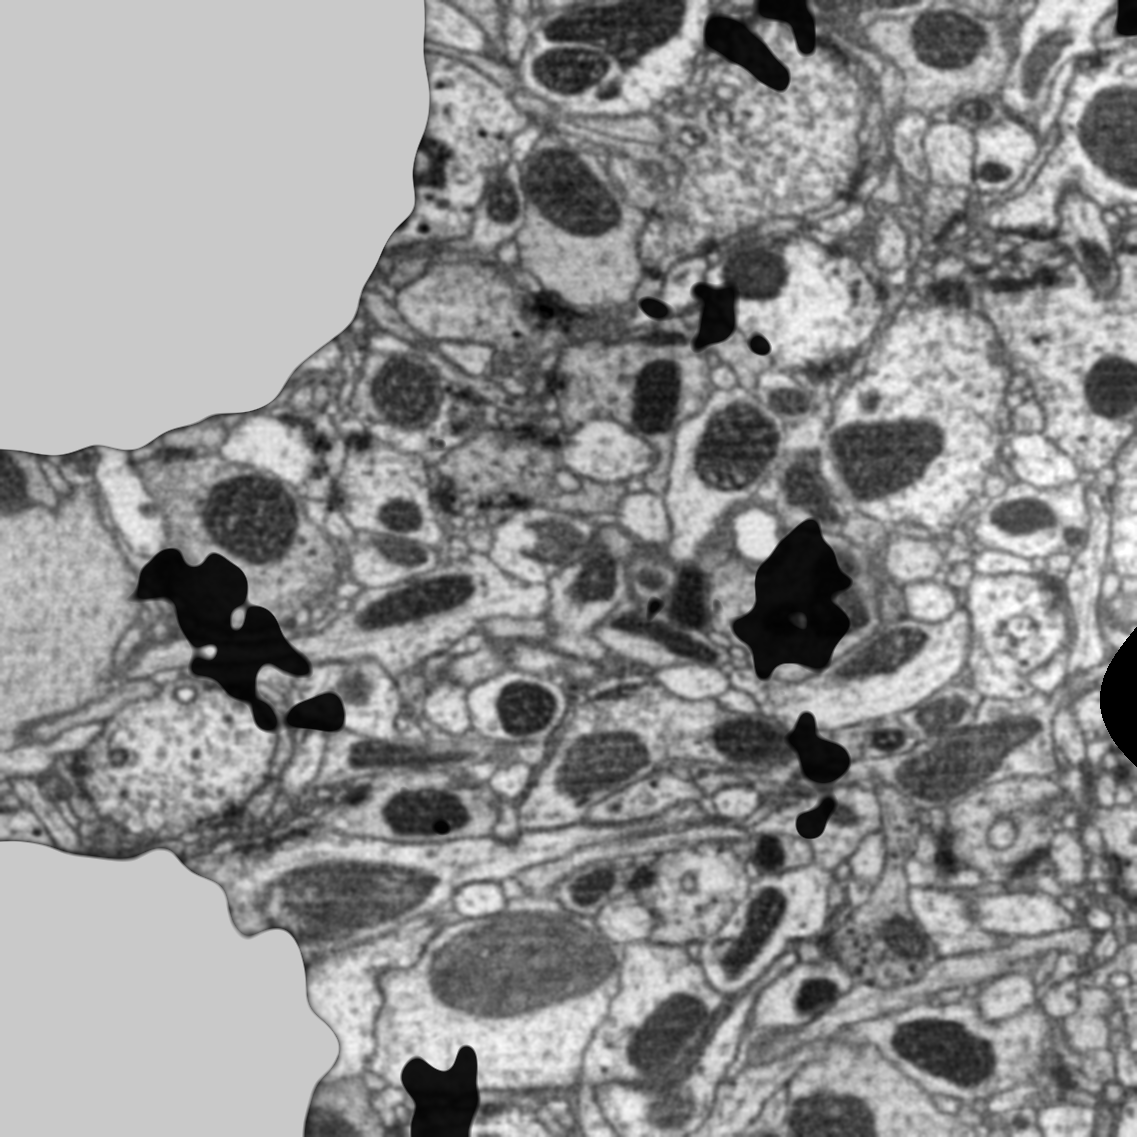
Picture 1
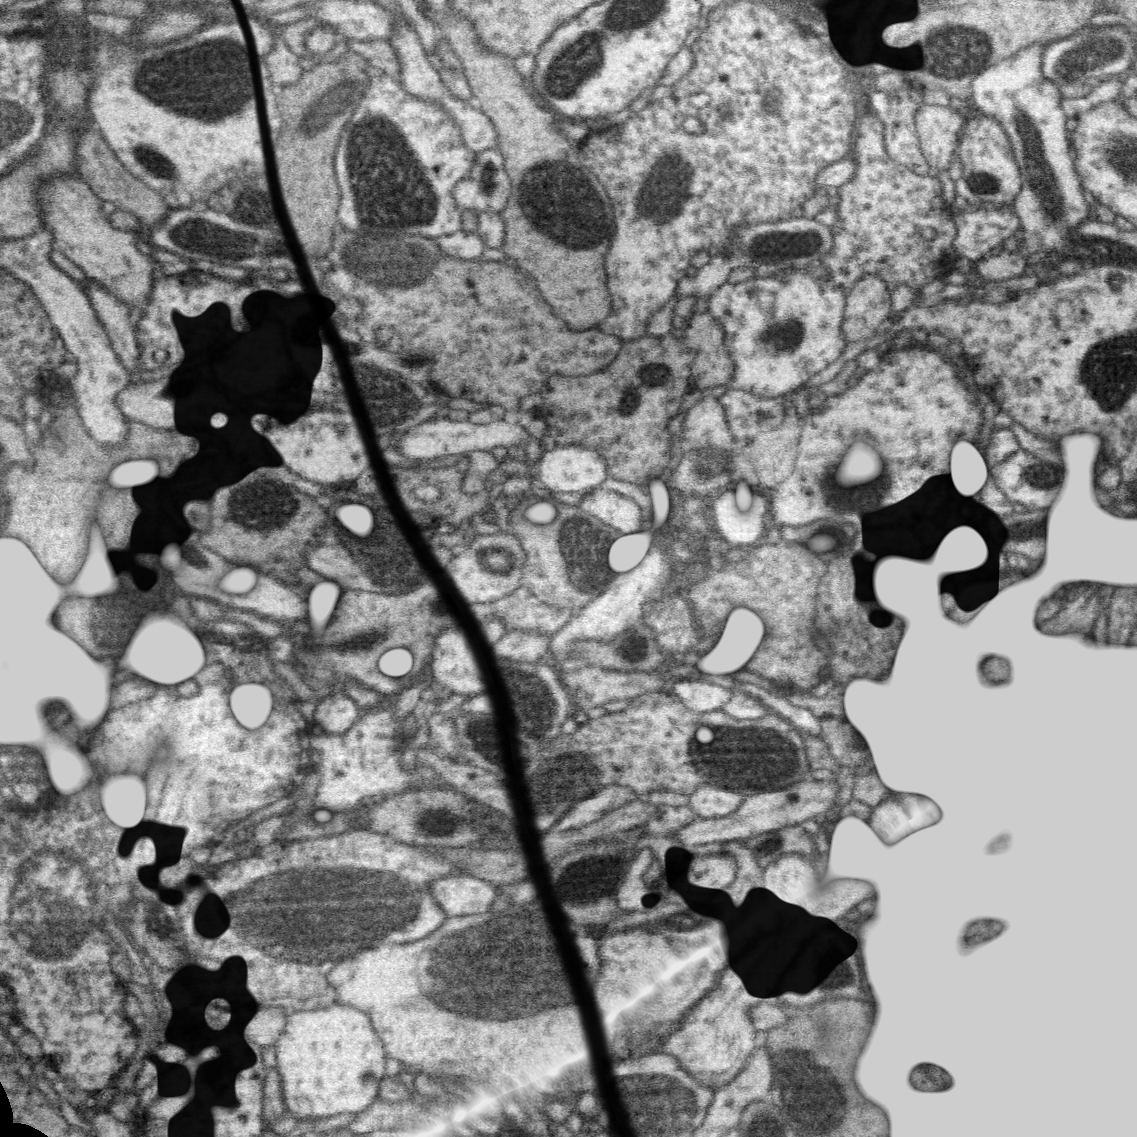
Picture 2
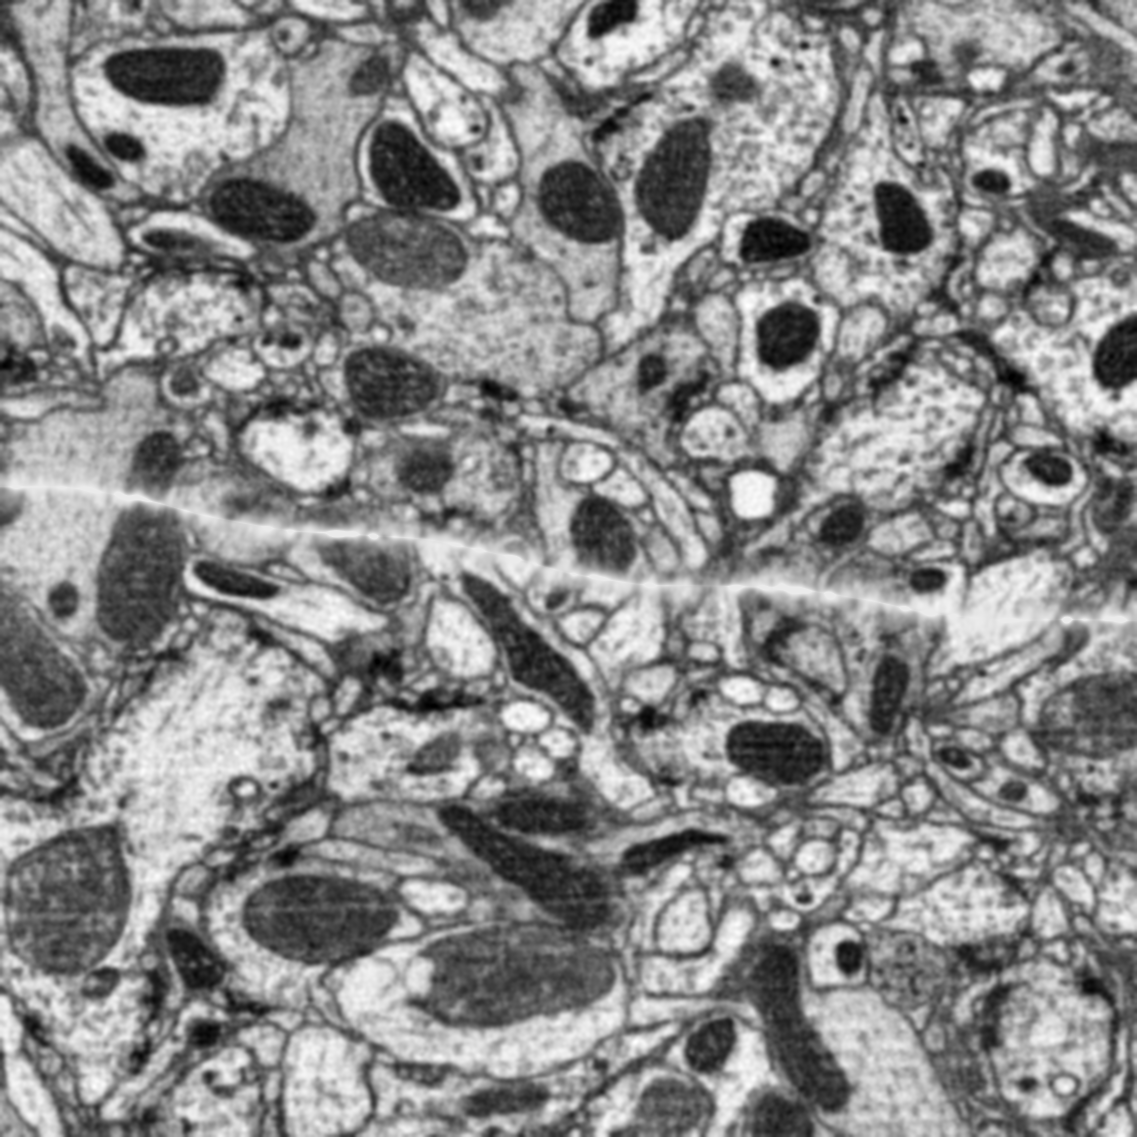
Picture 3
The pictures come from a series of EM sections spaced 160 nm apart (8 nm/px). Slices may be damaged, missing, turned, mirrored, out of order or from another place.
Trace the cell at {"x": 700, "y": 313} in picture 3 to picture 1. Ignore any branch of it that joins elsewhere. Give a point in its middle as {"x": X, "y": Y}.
{"x": 730, "y": 345}

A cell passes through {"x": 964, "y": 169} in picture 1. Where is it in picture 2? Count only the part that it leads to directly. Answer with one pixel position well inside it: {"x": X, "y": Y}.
{"x": 939, "y": 128}

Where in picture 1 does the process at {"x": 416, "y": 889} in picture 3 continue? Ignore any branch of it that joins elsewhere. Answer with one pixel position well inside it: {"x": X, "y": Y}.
{"x": 479, "y": 899}

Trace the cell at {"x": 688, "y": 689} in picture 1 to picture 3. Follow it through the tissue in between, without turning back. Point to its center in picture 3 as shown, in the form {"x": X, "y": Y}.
{"x": 743, "y": 690}

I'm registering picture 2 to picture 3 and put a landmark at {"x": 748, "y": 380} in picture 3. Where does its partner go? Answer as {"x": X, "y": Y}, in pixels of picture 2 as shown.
{"x": 738, "y": 390}

